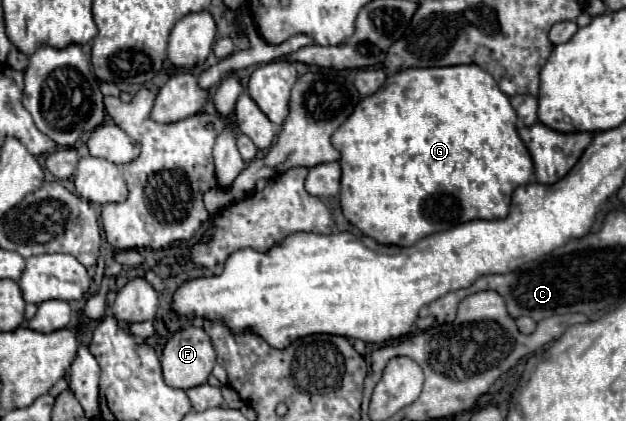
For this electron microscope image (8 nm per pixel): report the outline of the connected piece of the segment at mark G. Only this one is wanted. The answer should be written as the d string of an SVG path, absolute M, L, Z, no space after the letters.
M449 65L449 67L411 67L403 69L395 75L389 75L385 79L385 85L373 97L365 97L357 103L349 119L333 133L331 141L333 147L341 153L341 209L349 223L353 223L363 235L373 237L379 245L413 245L421 237L427 237L429 233L439 233L445 229L451 229L459 223L467 223L473 219L503 219L509 213L511 195L519 185L527 185L533 177L533 161L529 157L529 151L525 143L521 141L517 127L517 113L509 103L509 97L499 89L495 79L481 69L479 65Z

